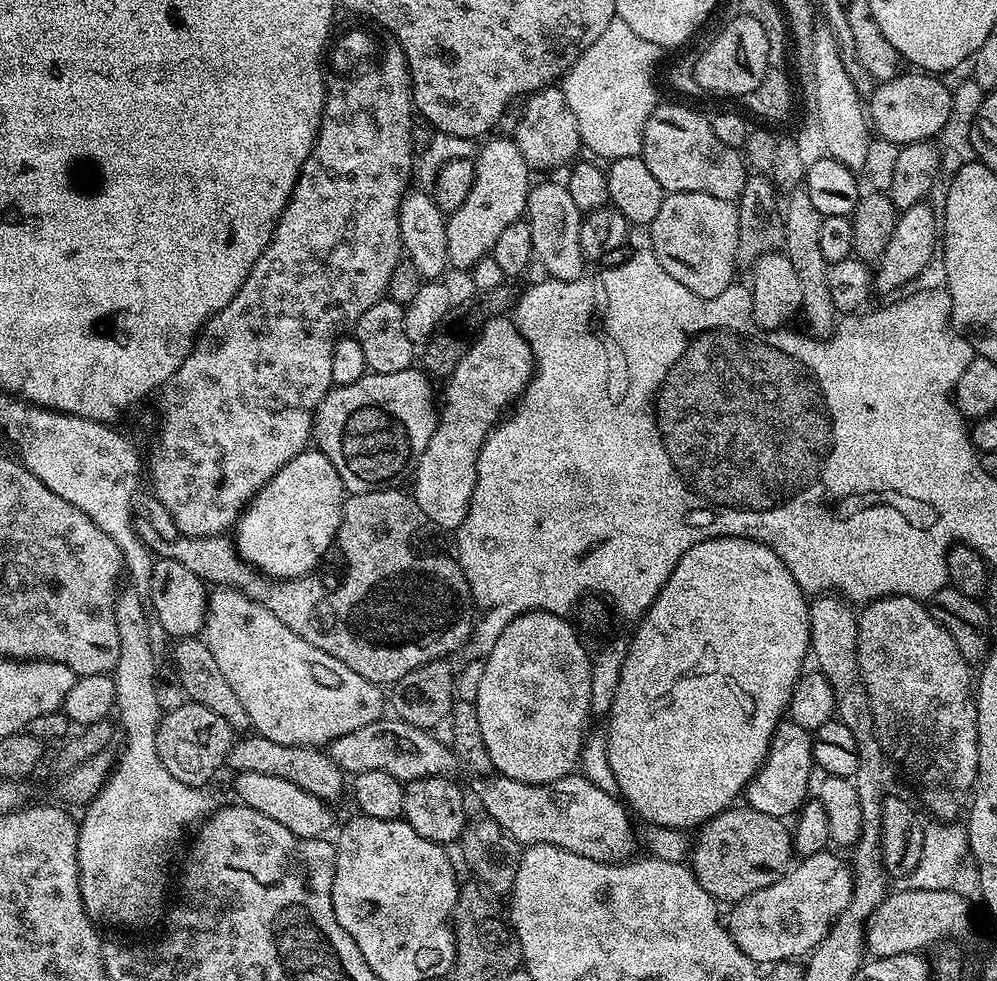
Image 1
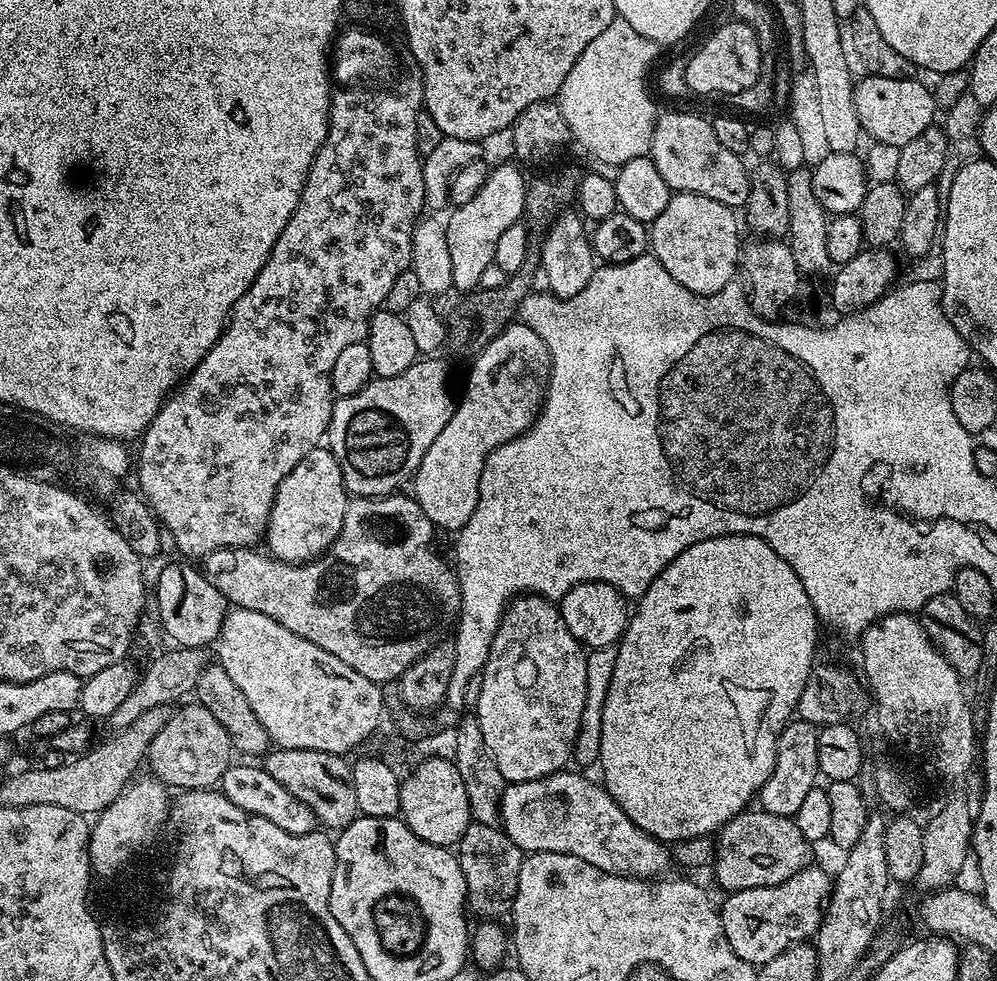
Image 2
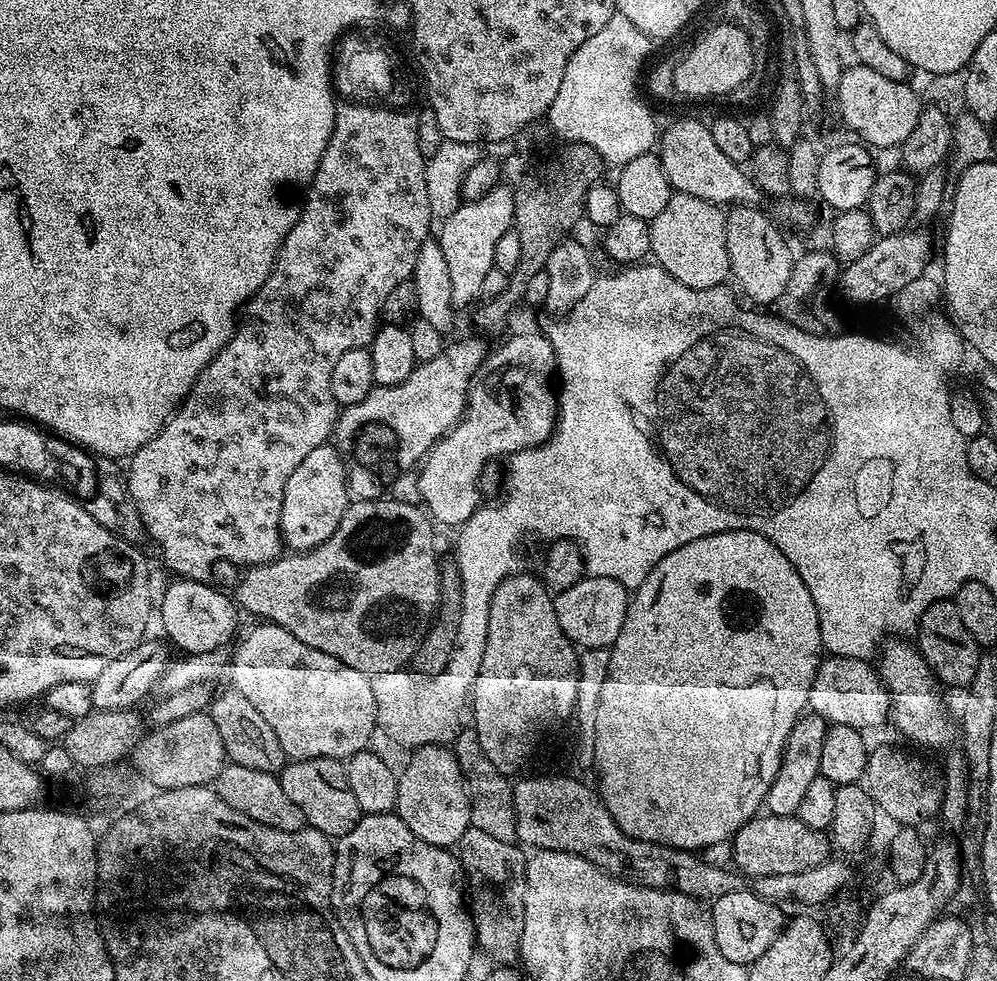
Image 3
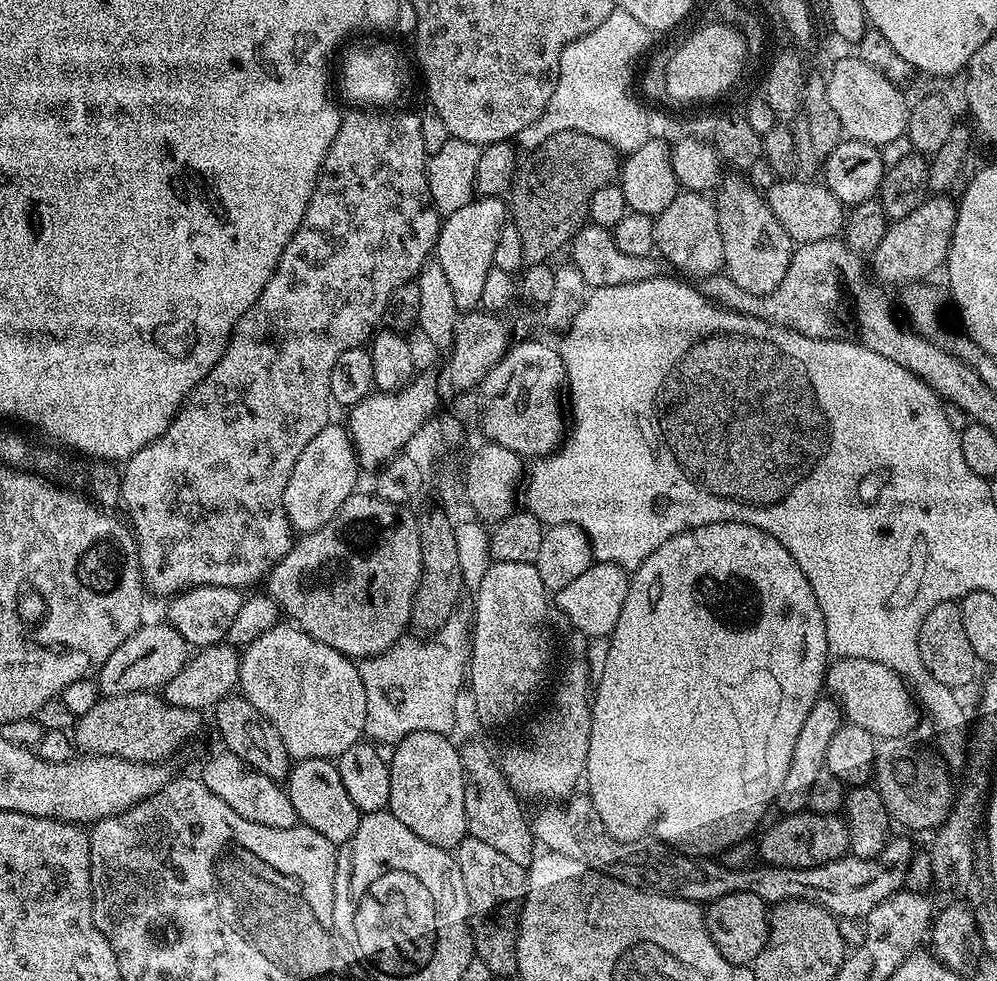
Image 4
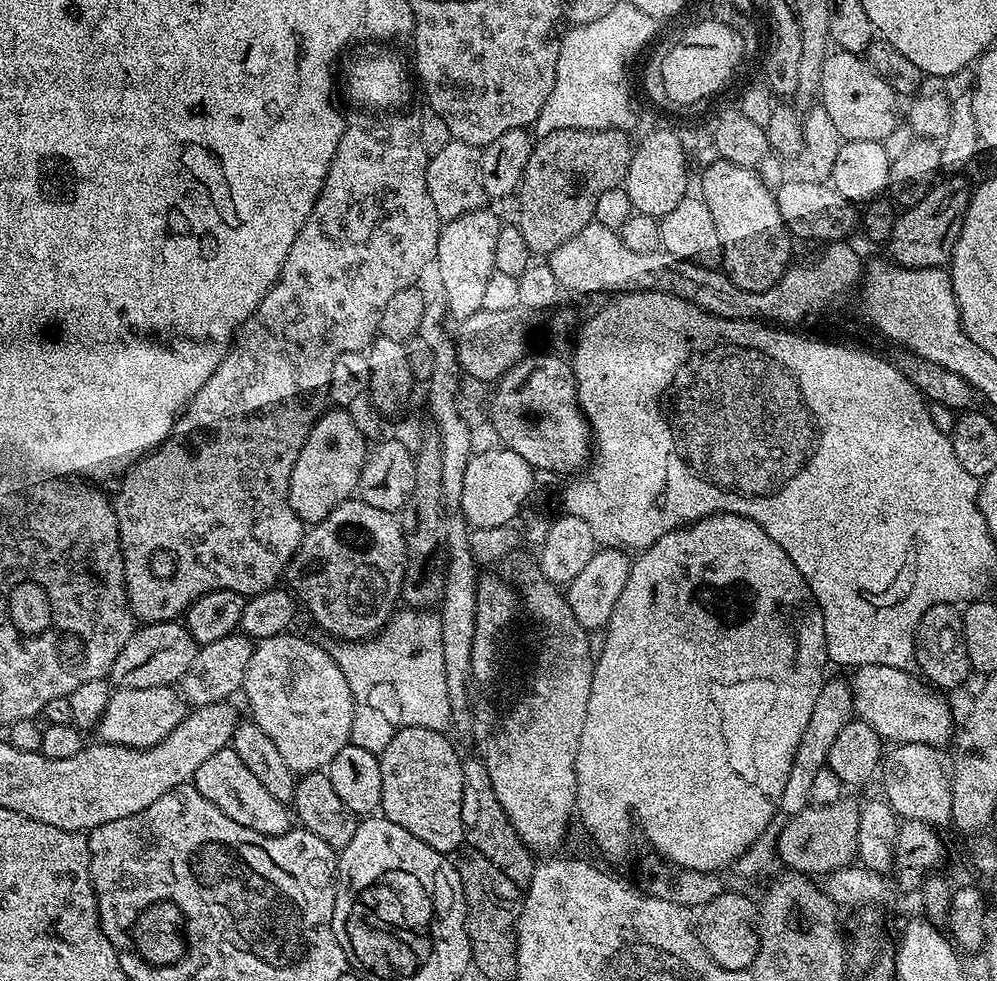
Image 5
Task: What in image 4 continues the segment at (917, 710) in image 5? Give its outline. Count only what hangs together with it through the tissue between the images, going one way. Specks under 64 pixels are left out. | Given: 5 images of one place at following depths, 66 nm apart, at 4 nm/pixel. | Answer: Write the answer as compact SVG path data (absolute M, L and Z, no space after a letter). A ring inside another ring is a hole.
M870 658L833 659L828 666L826 692L839 704L843 719L847 723L862 726L862 730L866 730L880 740L907 737L908 731L916 724L917 709L914 707L914 700L907 683L896 673L895 668L882 666L882 662L870 662Z

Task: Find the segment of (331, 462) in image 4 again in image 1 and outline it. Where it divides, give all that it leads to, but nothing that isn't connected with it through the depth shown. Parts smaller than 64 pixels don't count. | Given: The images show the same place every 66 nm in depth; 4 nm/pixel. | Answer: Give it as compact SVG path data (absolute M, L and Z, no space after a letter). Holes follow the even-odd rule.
M319 450L298 453L241 512L234 529L237 552L247 564L273 580L296 580L315 573L316 563L336 540L345 495L338 470Z

